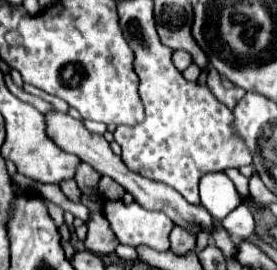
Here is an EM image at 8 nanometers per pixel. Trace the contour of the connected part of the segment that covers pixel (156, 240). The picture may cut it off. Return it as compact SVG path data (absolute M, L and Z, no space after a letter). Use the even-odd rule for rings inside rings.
M105 200L103 214L111 224L111 230L117 234L121 244L129 246L151 246L155 250L169 248L169 232L173 222L161 212L149 212L137 202L113 202Z

